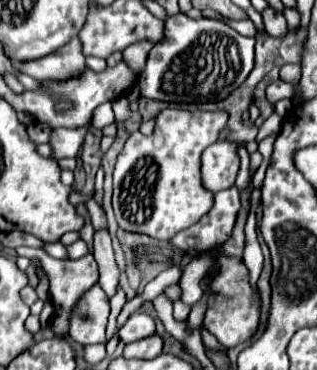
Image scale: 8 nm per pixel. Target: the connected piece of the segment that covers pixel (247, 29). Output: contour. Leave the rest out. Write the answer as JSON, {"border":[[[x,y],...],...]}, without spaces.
{"border":[[[230,20],[228,24],[230,24],[238,34],[242,34],[242,36],[256,36],[256,26],[252,24],[252,20],[242,20],[242,22]]]}

